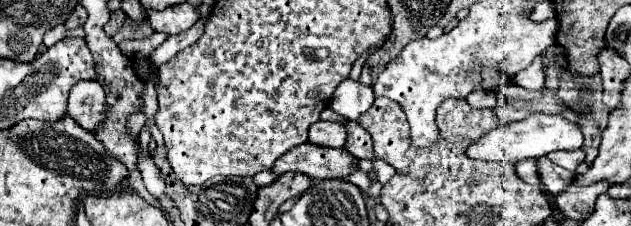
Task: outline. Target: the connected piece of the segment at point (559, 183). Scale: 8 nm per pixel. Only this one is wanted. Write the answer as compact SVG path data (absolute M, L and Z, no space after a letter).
M540 157L538 171L540 171L540 177L542 177L542 185L552 195L558 195L560 191L564 191L564 187L570 187L572 185L572 179L576 177L572 171L554 165L546 157Z

